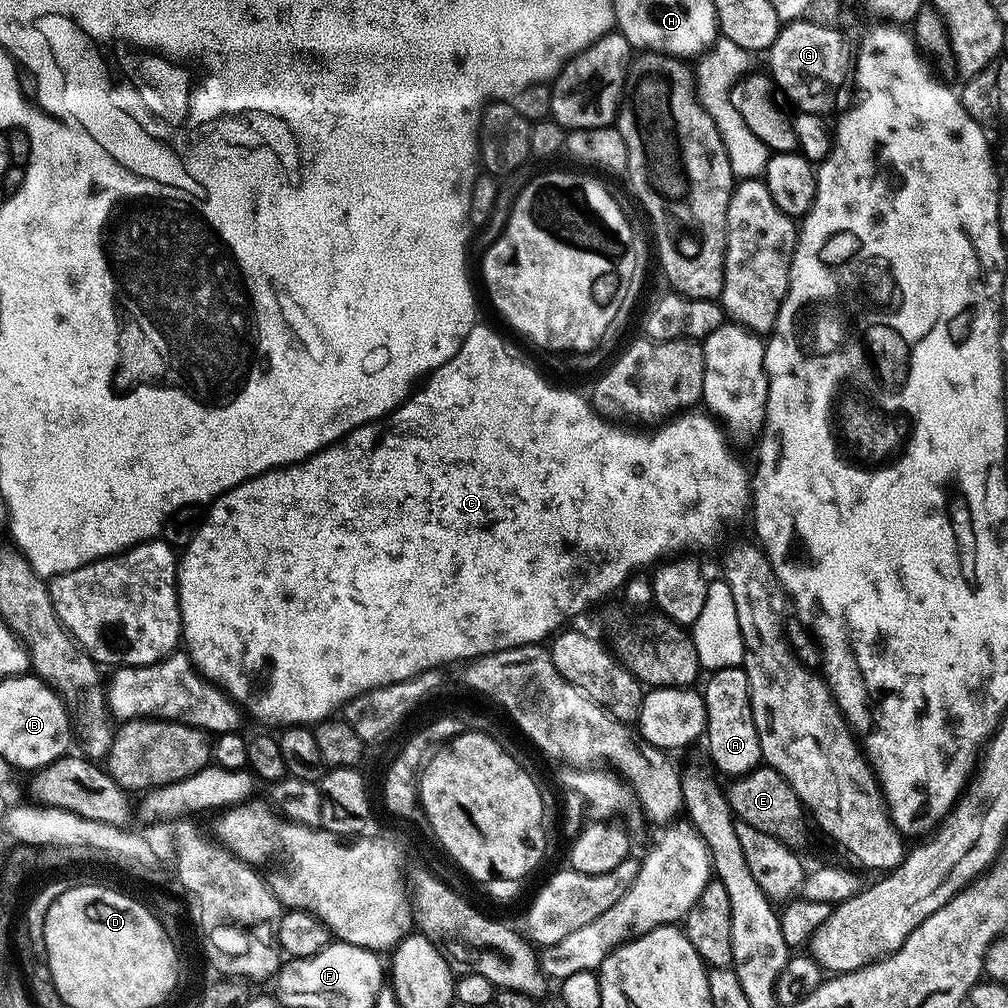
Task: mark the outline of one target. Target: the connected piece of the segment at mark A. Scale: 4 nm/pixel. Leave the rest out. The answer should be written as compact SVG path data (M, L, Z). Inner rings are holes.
M743 667L718 668L702 687L704 709L708 715L706 741L708 740L708 756L713 760L717 773L725 772L728 778L744 776L761 763L758 730L754 726L754 714L750 706L748 679Z

